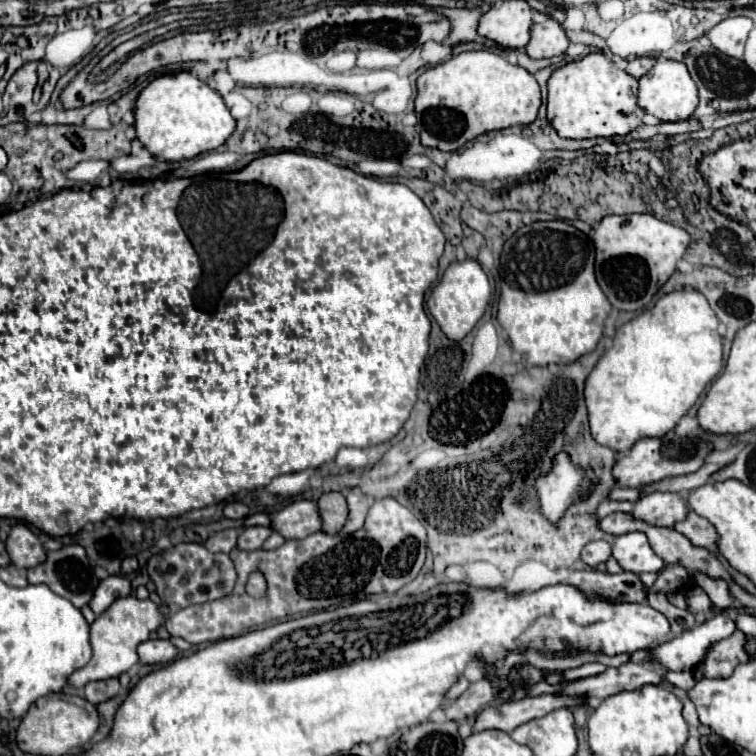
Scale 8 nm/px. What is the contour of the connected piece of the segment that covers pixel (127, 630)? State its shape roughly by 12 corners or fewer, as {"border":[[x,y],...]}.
{"border":[[117,599],[89,625],[93,657],[69,687],[119,677],[165,617],[151,599]]}

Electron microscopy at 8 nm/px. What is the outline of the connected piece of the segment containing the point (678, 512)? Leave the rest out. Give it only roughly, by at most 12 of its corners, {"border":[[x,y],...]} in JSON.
{"border":[[651,493],[631,515],[655,527],[685,519],[687,501],[679,493]]}

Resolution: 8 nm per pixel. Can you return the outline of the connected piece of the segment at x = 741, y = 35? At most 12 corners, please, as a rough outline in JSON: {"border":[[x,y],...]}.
{"border":[[729,17],[707,37],[721,53],[741,59],[749,17]]}

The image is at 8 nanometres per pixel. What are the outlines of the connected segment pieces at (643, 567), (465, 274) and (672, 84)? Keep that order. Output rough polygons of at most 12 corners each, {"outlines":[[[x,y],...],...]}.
{"outlines":[[[645,533],[615,537],[613,557],[623,571],[659,573]],[[475,259],[453,261],[427,309],[459,341],[483,317],[491,285]],[[657,59],[639,79],[639,105],[685,121],[699,103],[685,63]]]}

